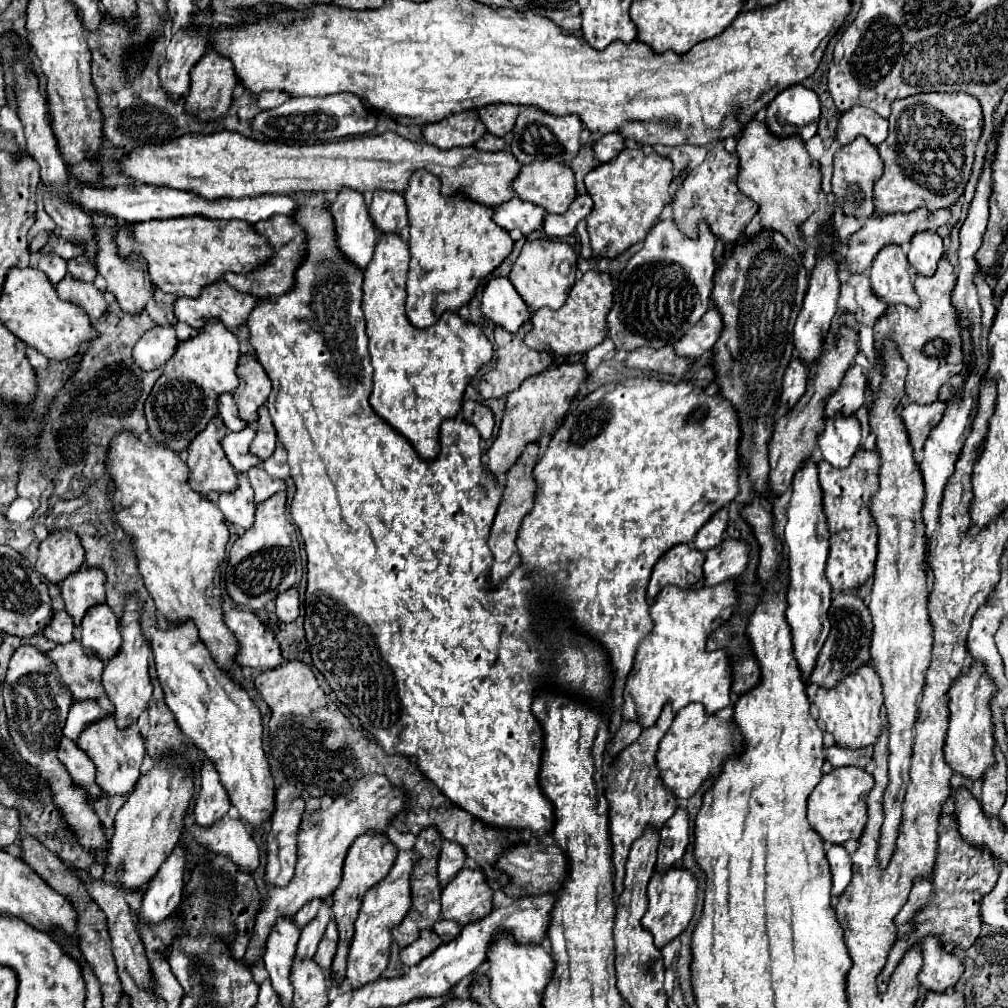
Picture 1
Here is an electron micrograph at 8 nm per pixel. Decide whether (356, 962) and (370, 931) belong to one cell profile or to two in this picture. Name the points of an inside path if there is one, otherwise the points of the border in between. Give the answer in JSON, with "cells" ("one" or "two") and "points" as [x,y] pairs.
{"cells":"one","points":[[364,948]]}

